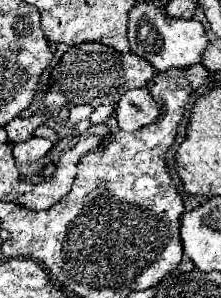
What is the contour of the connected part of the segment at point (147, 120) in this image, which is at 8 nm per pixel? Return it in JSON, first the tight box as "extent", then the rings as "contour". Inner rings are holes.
{"extent":[115,88,159,132],"contour":[[[147,88],[139,90],[127,90],[115,110],[117,126],[127,132],[135,132],[143,128],[145,124],[151,124],[159,114],[159,106],[155,100],[151,100],[151,94]]]}

